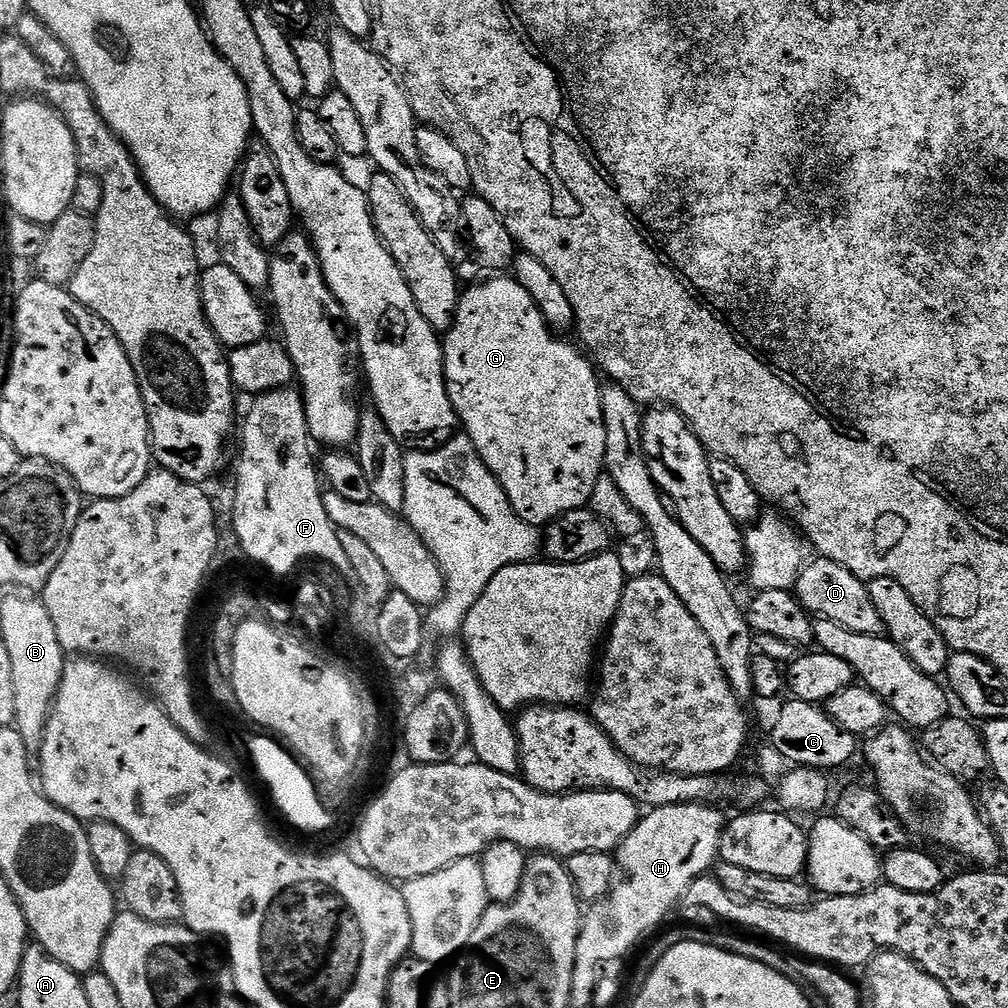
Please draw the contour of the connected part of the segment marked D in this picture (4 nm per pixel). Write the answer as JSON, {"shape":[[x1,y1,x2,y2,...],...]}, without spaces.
{"shape":[[827,558,819,559,809,559,800,571,800,577,796,579,794,595,800,605,809,614,815,614,821,620,838,622,838,626,846,626,846,630,854,634,885,635,882,618,879,617,874,602,870,602,867,583,859,580,846,566]]}

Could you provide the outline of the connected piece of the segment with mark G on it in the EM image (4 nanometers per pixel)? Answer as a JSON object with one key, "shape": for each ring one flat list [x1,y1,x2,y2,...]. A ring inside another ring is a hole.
{"shape":[[488,278,483,282,476,283,484,284,476,284,469,292,467,289,461,295,452,327,448,329,442,340,444,381,446,382,448,397,456,411,459,427,468,435,470,442,474,442,474,450,478,450,482,462,494,474,494,478,498,478,514,514,528,524,547,526,551,520,557,520,559,516,585,507,594,494,594,482,598,482,598,478,604,472,606,426,604,425,602,398,600,397,602,391,601,377,598,375,597,365,575,343,573,343,574,345,567,344,564,338,561,338,548,327,546,318,542,318,534,298,530,298,530,294,526,290,522,290,522,286,517,280,514,278]]}

